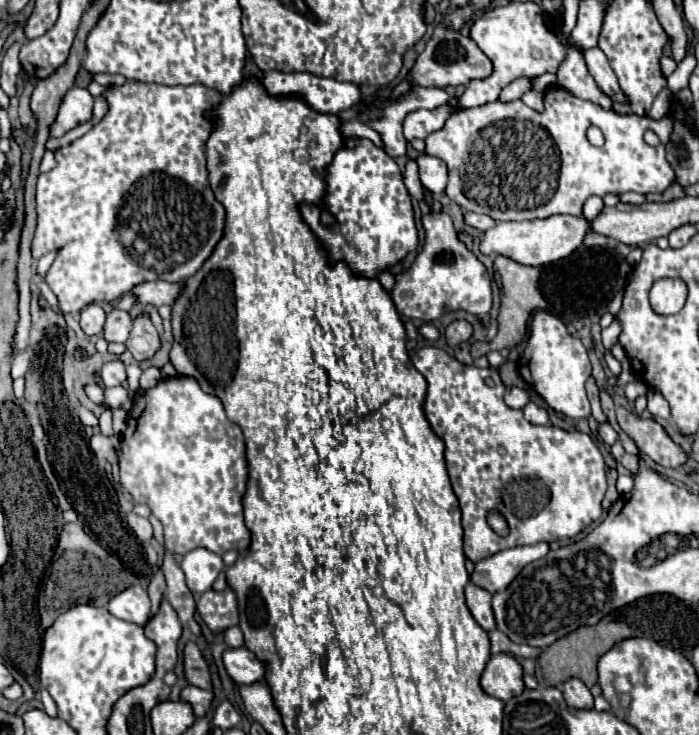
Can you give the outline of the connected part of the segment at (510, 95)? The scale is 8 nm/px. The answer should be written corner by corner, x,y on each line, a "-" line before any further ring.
518,78
518,80
514,80
512,84
508,84
504,90
502,90
502,94
500,94
500,100
502,102
510,102
510,100
518,100
524,92
528,92
530,90
530,80
526,80
526,78

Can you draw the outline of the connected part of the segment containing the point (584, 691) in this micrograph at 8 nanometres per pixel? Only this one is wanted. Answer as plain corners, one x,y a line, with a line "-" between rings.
572,678
572,680
564,682
562,692
564,692
564,698
566,698
568,706
572,706
572,708
592,708
594,706
594,698
592,698
590,690
578,678

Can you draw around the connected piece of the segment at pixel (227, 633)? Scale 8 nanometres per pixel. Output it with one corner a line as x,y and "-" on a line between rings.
238,626
226,628
222,634
224,634
224,642
226,642
230,648
238,648
238,646
242,646
242,644
244,644
242,634
240,634
240,628
238,628

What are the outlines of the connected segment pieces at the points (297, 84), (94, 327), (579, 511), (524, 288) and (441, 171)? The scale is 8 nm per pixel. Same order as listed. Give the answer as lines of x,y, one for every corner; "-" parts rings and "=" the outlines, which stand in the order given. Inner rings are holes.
266,72
264,86
274,96
302,96
314,110
338,114
362,102
360,86
338,82
334,78
318,78
306,72
=
98,304
86,306
80,314
80,326
86,336
98,336
104,328
104,320
106,320
106,312
=
434,346
420,348
414,354
412,364
428,382
428,392
424,400
426,418
438,438
442,438
446,444
446,466
462,510
466,558
470,558
472,562
480,562
482,558
488,558
506,548
574,538
588,524
600,518
600,502
606,494
606,464
590,436
576,430
568,432
556,426
530,424
524,418
522,410
514,410
504,404
504,384
494,368
460,364
448,352
-
490,512
500,512
500,516
508,522
510,532
506,536
496,534
488,526
=
496,256
494,268
500,274
502,296
500,296
500,310
498,310
498,334
486,346
488,346
488,350
506,350
506,348
514,348
524,338
526,322
528,322
530,314
534,310
546,310
548,302
542,298
542,294
538,290
540,268
532,270
530,266
522,266
506,256
=
422,154
416,158
418,168
420,168
420,182
424,188
428,188
434,194
444,192
446,182
448,182
448,168
444,166
444,162
440,162
434,156

